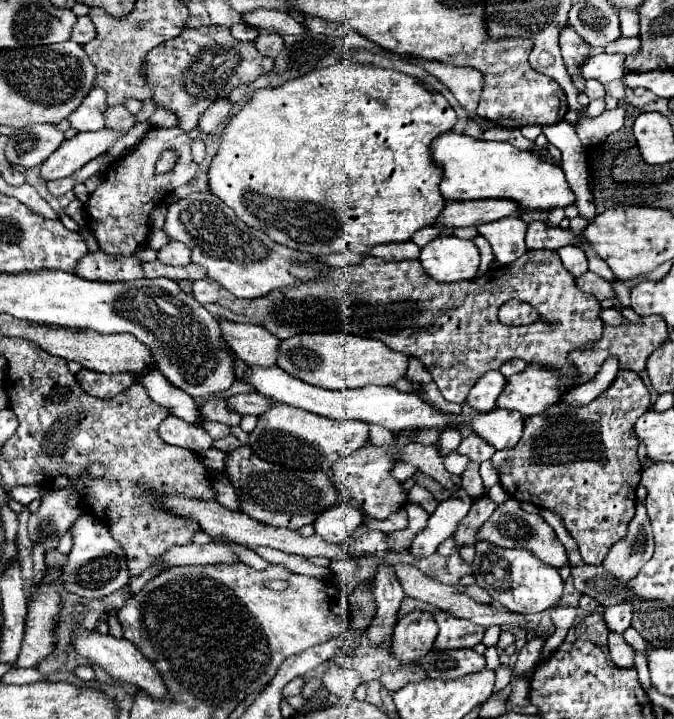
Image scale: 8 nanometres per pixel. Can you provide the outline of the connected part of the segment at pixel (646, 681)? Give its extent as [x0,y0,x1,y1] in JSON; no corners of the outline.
[634,652,652,690]

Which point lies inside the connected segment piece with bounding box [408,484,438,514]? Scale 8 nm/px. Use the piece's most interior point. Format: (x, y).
(418, 495)

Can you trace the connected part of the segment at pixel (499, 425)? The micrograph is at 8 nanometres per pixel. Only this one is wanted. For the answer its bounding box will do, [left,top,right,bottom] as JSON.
[466,408,524,450]

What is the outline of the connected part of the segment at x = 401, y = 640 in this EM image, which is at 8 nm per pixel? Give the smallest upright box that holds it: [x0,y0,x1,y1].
[392,610,438,662]

